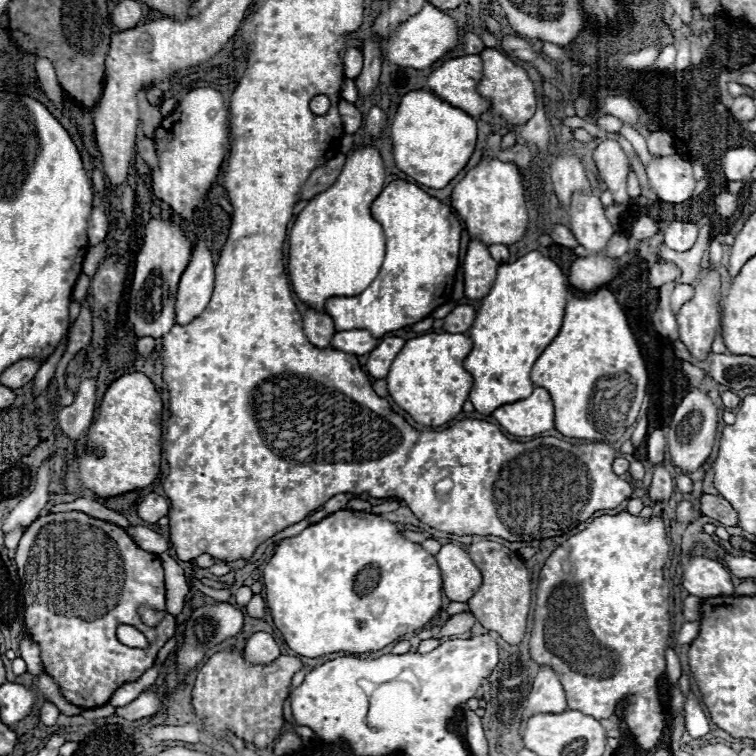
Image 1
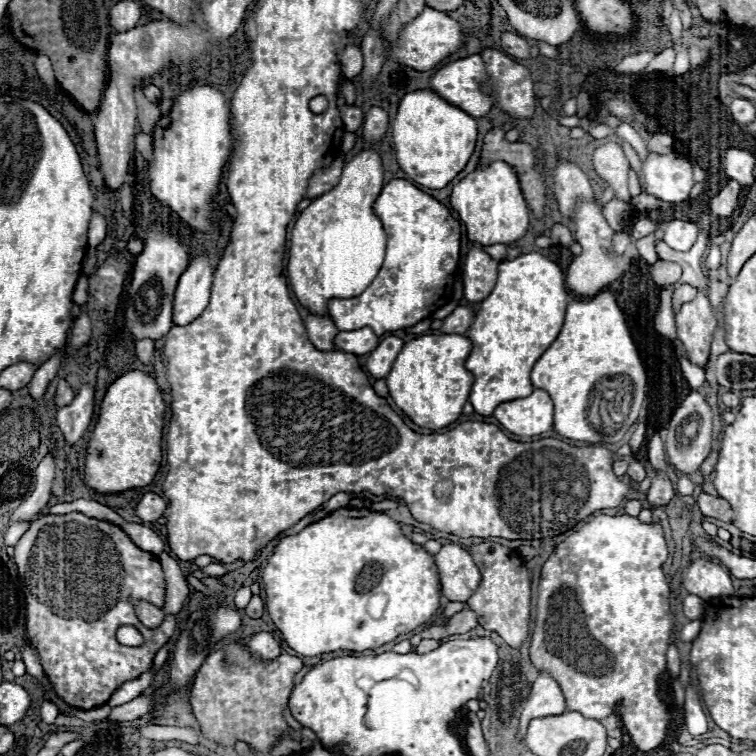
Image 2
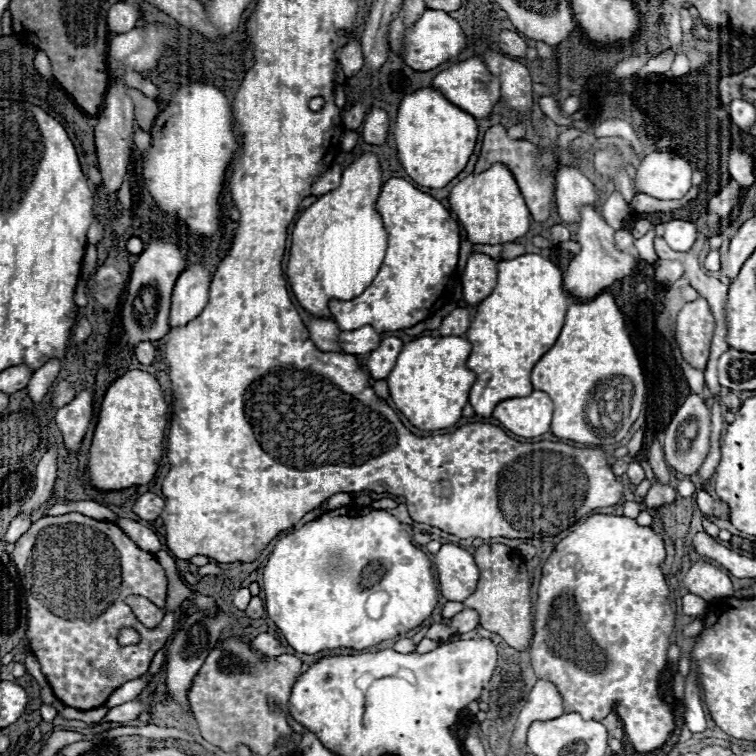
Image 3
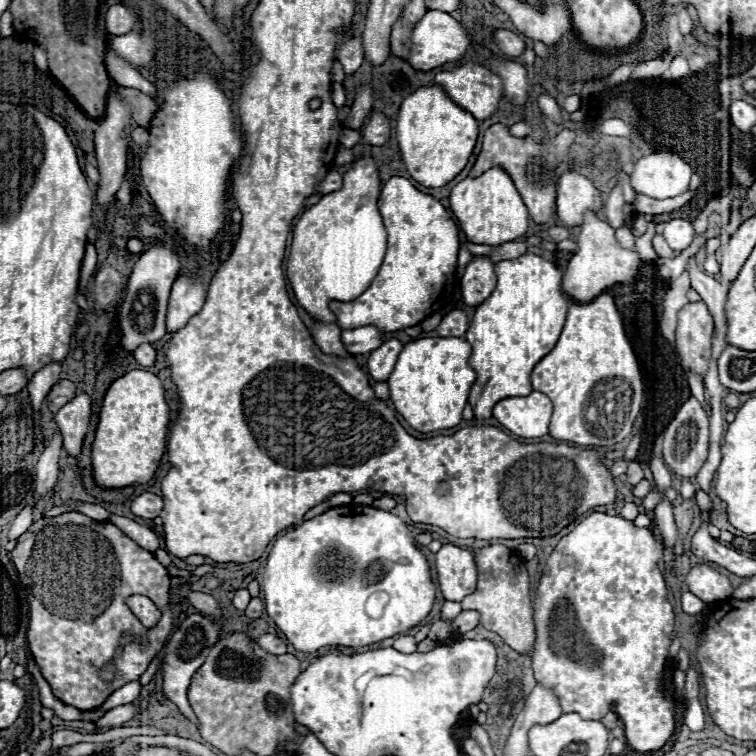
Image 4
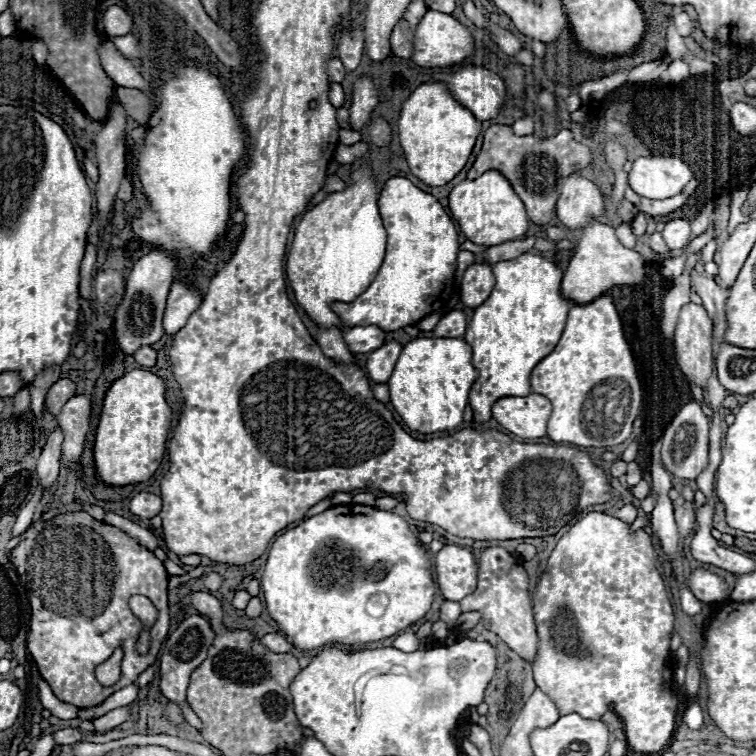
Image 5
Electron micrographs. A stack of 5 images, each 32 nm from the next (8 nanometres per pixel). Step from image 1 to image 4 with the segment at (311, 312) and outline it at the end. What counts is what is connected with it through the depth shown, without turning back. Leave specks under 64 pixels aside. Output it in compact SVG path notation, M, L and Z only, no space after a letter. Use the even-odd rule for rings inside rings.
M314 320L312 326L312 338L318 344L318 348L324 354L336 354L336 356L348 356L348 352L344 350L342 342L340 342L340 328L338 324L326 324L326 322L318 322Z

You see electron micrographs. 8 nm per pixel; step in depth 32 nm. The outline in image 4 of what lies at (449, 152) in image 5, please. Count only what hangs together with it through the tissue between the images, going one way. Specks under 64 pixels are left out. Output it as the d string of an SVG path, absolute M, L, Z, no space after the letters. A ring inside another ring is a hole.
M422 86L402 100L396 120L396 140L408 174L428 188L446 186L466 166L478 138L476 118L456 106L440 86Z

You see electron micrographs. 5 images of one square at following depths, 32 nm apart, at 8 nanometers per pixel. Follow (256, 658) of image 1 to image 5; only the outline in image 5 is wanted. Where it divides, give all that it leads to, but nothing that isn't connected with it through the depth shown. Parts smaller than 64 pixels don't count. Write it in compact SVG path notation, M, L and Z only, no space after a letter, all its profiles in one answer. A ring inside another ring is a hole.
M266 634L266 636L262 636L262 638L260 638L260 644L262 644L262 646L266 646L268 650L276 652L276 654L288 652L288 650L292 648L292 644L290 644L284 636L280 636L280 634Z

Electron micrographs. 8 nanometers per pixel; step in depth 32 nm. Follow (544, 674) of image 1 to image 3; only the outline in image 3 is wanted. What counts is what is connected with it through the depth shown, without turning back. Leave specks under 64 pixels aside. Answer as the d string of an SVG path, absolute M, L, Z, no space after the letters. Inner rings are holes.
M538 680L528 696L526 706L522 708L516 730L512 736L512 748L518 754L526 752L526 732L534 720L550 720L564 714L564 704L560 698L560 692L556 690L556 684L550 680Z

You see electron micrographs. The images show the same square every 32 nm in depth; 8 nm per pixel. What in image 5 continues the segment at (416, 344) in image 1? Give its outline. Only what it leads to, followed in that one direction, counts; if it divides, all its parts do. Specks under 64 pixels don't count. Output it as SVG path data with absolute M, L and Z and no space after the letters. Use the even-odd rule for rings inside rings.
M416 338L408 342L388 380L394 410L412 430L422 434L456 428L462 422L468 392L478 378L470 360L472 348L462 338Z

